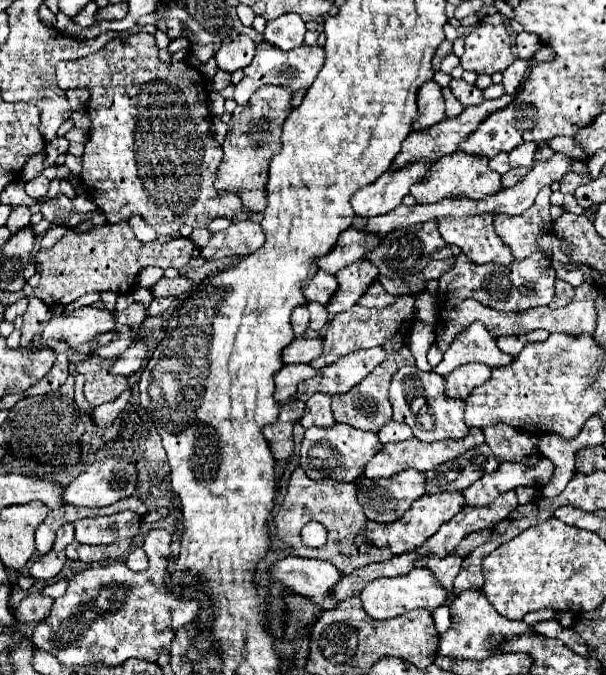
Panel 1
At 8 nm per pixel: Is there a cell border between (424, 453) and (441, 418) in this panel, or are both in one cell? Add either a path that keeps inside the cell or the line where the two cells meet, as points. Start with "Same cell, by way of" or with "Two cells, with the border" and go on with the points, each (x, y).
Two cells, with the border (413, 437), (418, 438), (418, 440), (421, 440), (422, 442), (434, 443), (439, 442), (440, 440), (467, 438), (470, 434), (472, 434), (472, 430)

